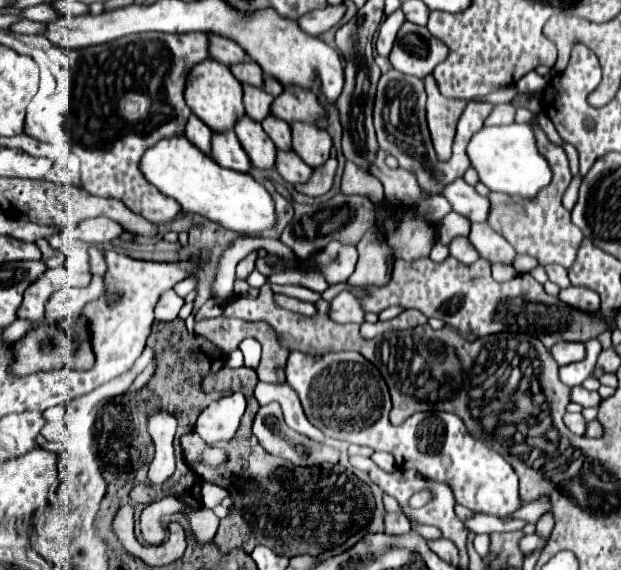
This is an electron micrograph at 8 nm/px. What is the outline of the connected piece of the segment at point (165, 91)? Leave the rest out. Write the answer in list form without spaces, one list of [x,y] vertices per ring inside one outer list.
[[[191,32],[191,34],[131,34],[127,38],[119,38],[115,42],[83,48],[83,50],[71,50],[69,52],[69,66],[73,74],[73,82],[59,84],[51,96],[39,98],[47,102],[47,120],[69,120],[69,124],[43,124],[41,116],[41,104],[37,106],[37,100],[33,100],[27,108],[27,120],[25,120],[25,132],[33,138],[43,138],[43,134],[55,134],[55,128],[67,130],[71,142],[71,150],[81,160],[81,184],[83,188],[101,198],[115,198],[121,200],[129,210],[143,216],[145,220],[153,224],[165,224],[173,222],[175,216],[181,212],[181,206],[169,198],[163,196],[155,186],[151,186],[145,176],[139,170],[139,158],[143,152],[159,142],[161,138],[169,138],[173,134],[183,134],[185,122],[191,114],[185,98],[181,92],[185,90],[185,76],[187,72],[209,58],[207,54],[207,34],[203,32]]]

